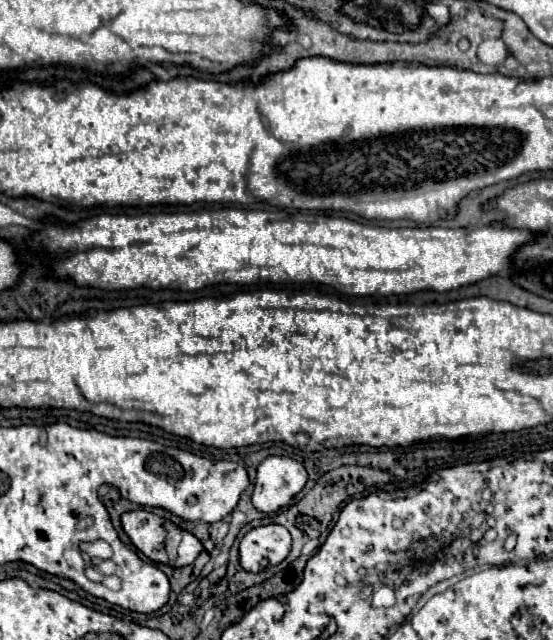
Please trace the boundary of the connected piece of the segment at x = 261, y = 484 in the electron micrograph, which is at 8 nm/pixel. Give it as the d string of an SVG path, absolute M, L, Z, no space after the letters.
M268 456L256 474L252 504L260 512L276 512L290 504L290 500L306 484L306 468L286 456Z

